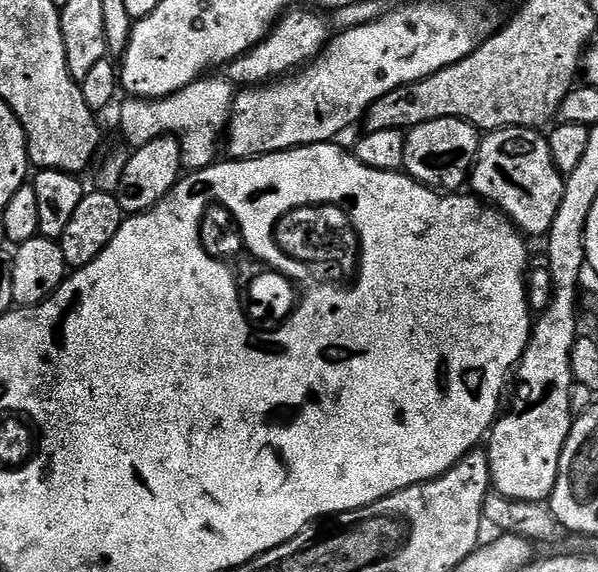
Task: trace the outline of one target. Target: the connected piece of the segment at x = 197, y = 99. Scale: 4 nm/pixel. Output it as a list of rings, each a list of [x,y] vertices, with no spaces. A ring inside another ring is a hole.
[[[218,75],[203,76],[171,97],[161,97],[158,101],[126,99],[122,105],[122,133],[131,141],[131,146],[147,145],[158,137],[169,135],[178,138],[182,146],[182,163],[187,170],[207,169],[215,164],[219,156],[218,140],[221,137],[223,140],[230,123],[236,88],[233,80],[214,76]]]

